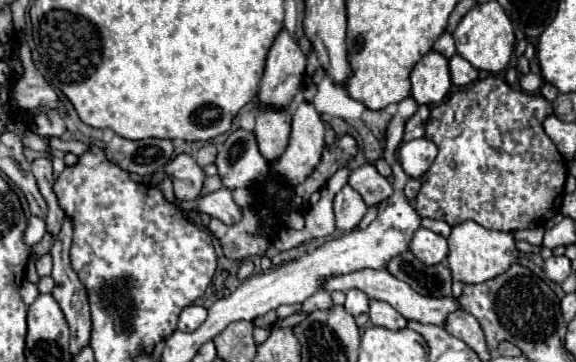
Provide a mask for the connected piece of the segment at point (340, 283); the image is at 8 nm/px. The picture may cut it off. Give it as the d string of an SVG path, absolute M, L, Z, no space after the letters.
M359 269L347 275L339 275L339 277L331 277L325 283L327 291L349 291L349 289L361 289L369 299L379 299L389 303L391 307L395 307L405 319L413 319L419 323L431 323L431 325L445 325L447 323L447 315L451 311L459 309L459 301L453 297L425 297L419 295L415 289L411 289L407 283L403 283L401 279L393 277L387 269Z

